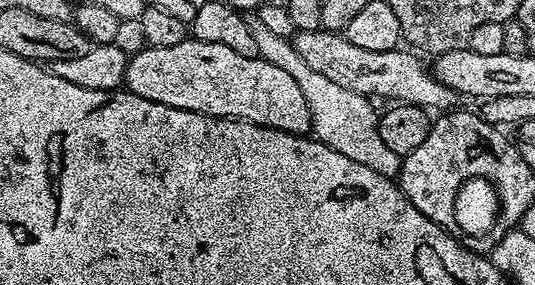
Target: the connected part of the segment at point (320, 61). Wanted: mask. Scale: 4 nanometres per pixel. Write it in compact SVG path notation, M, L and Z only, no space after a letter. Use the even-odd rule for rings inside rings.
M320 30L317 32L295 32L290 38L291 45L301 54L305 66L317 70L317 74L322 74L324 78L330 78L332 82L338 82L339 85L345 86L349 90L357 90L357 94L368 98L375 98L375 95L384 96L387 102L398 102L400 104L412 104L418 108L428 110L451 110L460 103L459 93L454 92L449 86L445 86L434 76L432 69L427 68L418 60L420 57L414 51L406 50L402 47L393 50L365 50L361 46L353 46L353 42L347 40L346 35Z

